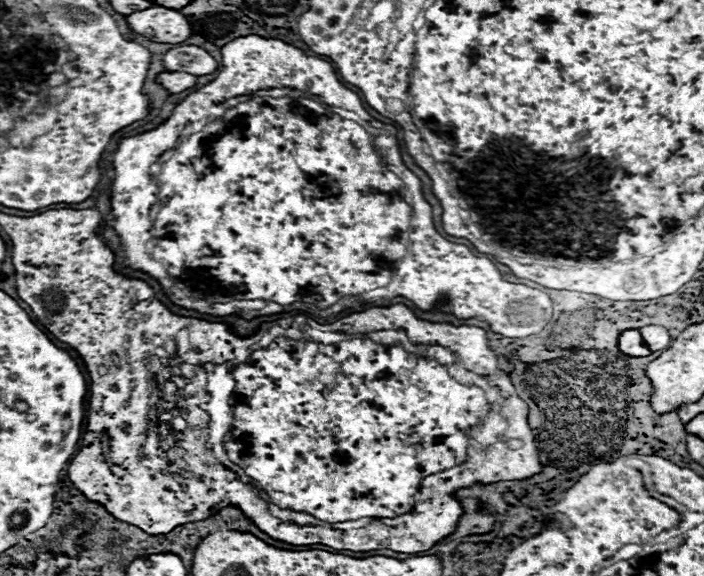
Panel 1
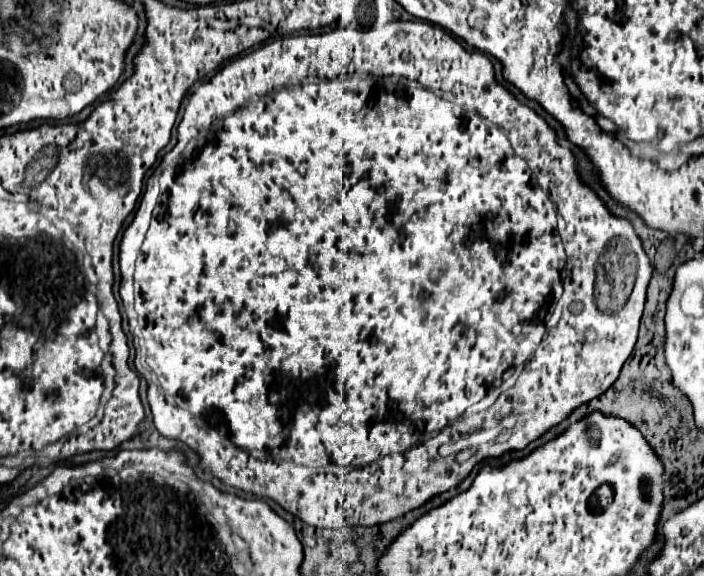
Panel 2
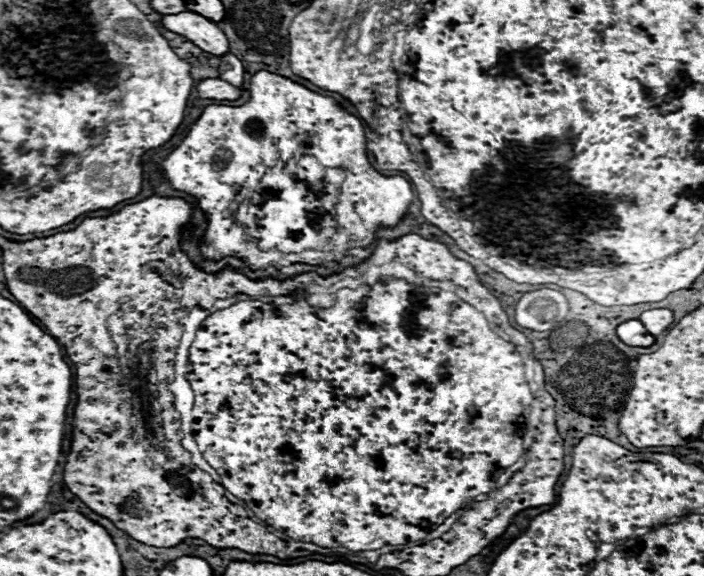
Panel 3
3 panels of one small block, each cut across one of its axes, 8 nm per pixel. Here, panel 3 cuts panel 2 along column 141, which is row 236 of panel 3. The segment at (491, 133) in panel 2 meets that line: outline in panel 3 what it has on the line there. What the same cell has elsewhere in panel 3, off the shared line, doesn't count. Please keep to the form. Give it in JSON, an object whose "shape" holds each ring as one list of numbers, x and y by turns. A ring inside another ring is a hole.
{"shape":[[260,70,252,76,250,100,244,106,206,106,204,112,200,114,200,118,192,124,192,128,186,134,186,138,182,140,182,144,178,148,174,148,168,154,168,158,158,164,158,168,164,172,164,176,172,182,172,186,176,190,182,190,194,198,196,207,206,217,207,227,203,234,197,238,202,258,223,259,228,256,236,256,247,261,252,270,266,268,272,264,280,268,297,262,307,265,317,265,318,263,315,259,315,252,285,254,277,248,298,252,298,250,317,249,321,246,324,246,326,250,335,250,339,244,340,250,348,250,352,246,360,246,360,244,366,244,366,246,360,247,368,247,376,239,377,228,380,225,394,226,400,220,400,216,408,210,412,196,414,196,412,186,406,178,384,176,372,168,372,164,366,156,364,124,360,118,342,110,332,98,320,96,320,94,304,88,302,84,296,84,288,78,278,76,278,74,270,74,266,70],[278,158,285,161,290,159,290,162,286,166,282,166,282,162,278,162,278,166,274,166],[270,162,272,162,271,167,274,166,274,168,272,168,272,172,264,174,266,169,270,168],[322,166,327,167,328,170],[336,168,342,170,336,170],[345,170,350,170,350,172],[263,175,264,178,262,178],[261,178,262,180,260,180],[234,182,238,188,232,186],[358,187,362,187,362,190,358,190,358,194,354,194,354,190],[243,188,258,194,254,198,248,198,240,206,240,210,234,214,237,195],[408,188,410,188,410,192,408,192],[351,194,354,194,354,198,351,198],[233,207,234,209,231,209],[234,220,238,224,248,224,246,232,248,232,248,236,252,236,256,240,246,243,245,228,247,226,238,226],[205,231,208,237,204,241,201,238],[258,242,260,242,262,250,259,248],[266,248,272,249,266,250]]}

